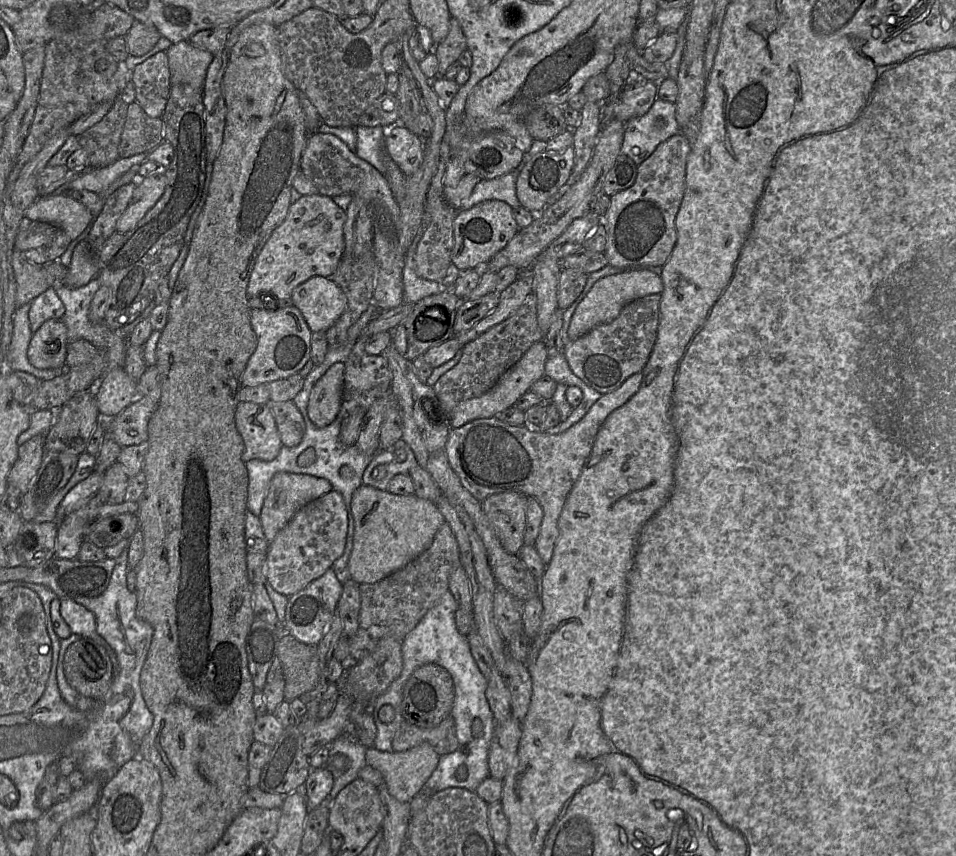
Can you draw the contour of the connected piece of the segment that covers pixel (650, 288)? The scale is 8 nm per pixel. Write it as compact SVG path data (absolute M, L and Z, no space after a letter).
M646 269L603 277L593 285L577 305L570 321L568 336L571 341L575 341L596 326L614 320L628 303L646 295L661 294L662 291L662 278L657 273Z

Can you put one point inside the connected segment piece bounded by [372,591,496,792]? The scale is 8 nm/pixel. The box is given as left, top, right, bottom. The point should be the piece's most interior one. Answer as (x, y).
(435, 639)

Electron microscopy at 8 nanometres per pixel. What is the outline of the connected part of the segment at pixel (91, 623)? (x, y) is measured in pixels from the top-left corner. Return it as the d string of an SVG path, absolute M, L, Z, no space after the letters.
M60 599L60 611L63 619L68 624L72 633L82 638L91 638L109 647L106 641L96 632L94 614L84 606L71 599Z

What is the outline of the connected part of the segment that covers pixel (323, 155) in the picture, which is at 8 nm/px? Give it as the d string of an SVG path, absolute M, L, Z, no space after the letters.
M318 131L308 136L300 160L300 171L313 182L320 195L335 197L350 194L364 200L372 224L372 251L376 260L373 302L380 310L391 309L402 304L404 302L402 272L405 255L399 246L400 208L384 175L356 156L338 137Z

